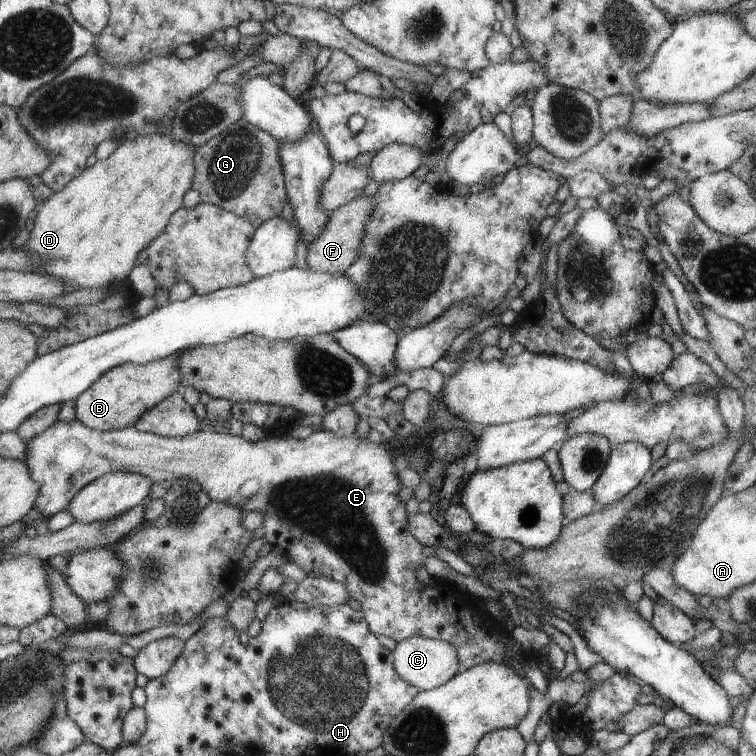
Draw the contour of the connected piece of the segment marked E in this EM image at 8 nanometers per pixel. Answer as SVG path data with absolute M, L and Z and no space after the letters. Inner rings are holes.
M74 419L70 422L60 422L57 420L56 423L48 427L44 432L41 432L33 439L25 442L26 458L24 464L27 466L28 473L31 475L32 480L36 481L37 485L40 486L36 501L32 506L47 519L58 512L66 510L69 502L81 491L82 487L96 480L101 475L115 473L116 471L136 473L154 482L174 480L181 477L195 480L207 494L210 501L230 505L239 510L243 510L243 512L259 512L263 516L259 534L265 538L267 543L271 544L271 552L277 556L281 556L283 560L297 565L297 567L301 568L308 576L324 577L340 583L346 589L347 597L359 603L360 612L363 614L364 620L367 622L368 628L373 632L374 636L391 638L396 643L413 636L447 642L456 649L456 660L459 661L460 672L464 672L467 668L473 667L474 665L487 662L503 664L505 666L511 666L513 662L524 665L535 653L531 650L524 651L519 645L519 642L515 642L511 634L504 630L502 623L493 620L486 611L482 610L477 604L479 600L467 594L467 592L464 592L459 587L441 578L430 577L429 582L425 582L425 584L417 580L417 568L424 568L426 562L423 554L424 546L421 545L415 537L411 536L410 532L406 529L408 526L407 512L405 512L405 502L399 500L399 496L397 496L397 490L401 490L401 484L399 484L397 474L395 474L395 464L393 464L393 460L391 460L391 456L389 456L391 452L389 452L383 444L377 444L377 442L368 440L367 438L356 438L354 432L348 436L336 436L335 433L328 432L327 429L316 427L310 436L303 439L295 439L294 437L283 435L279 439L264 437L263 440L249 442L241 436L231 437L229 434L215 434L215 432L209 433L200 431L181 437L161 437L152 433L137 431L135 428L132 428L131 425L121 429L97 431L96 429L86 428ZM247 480L257 480L259 488L257 488L253 494L249 494L249 496L241 496L241 494L239 494L239 488L241 488L243 482L247 482Z

